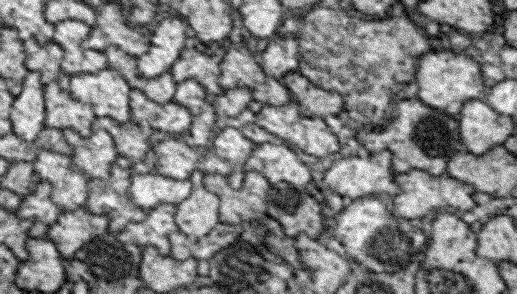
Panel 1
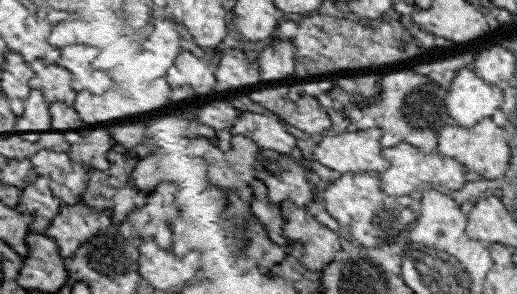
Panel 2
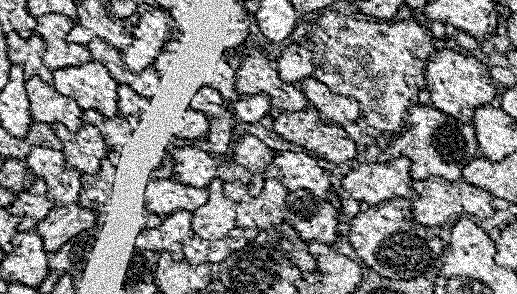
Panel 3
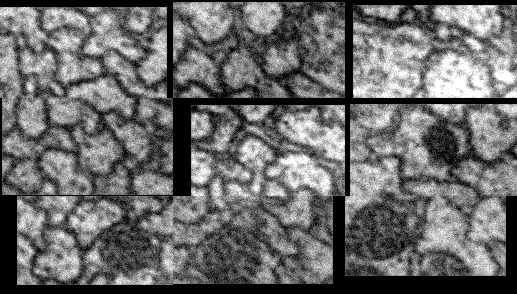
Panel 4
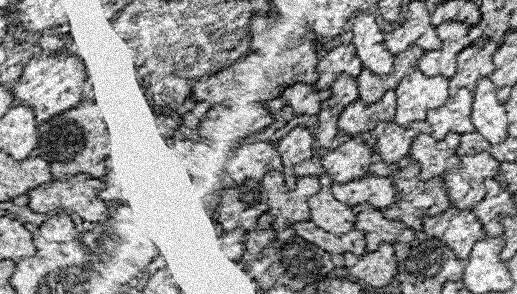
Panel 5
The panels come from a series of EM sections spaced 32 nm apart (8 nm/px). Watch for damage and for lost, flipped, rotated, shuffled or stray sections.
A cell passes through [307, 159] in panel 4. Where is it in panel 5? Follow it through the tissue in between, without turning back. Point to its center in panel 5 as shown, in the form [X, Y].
[252, 161]

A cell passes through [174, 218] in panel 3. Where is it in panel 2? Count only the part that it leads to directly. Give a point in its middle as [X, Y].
[155, 219]

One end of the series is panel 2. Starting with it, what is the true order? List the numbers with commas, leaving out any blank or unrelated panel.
2, 5, 1, 3, 4

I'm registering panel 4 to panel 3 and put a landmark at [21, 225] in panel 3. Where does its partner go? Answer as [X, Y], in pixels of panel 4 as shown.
[50, 221]

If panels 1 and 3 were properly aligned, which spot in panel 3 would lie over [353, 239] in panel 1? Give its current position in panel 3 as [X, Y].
[365, 244]

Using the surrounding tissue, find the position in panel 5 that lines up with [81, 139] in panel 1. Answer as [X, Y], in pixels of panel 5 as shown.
[441, 141]

